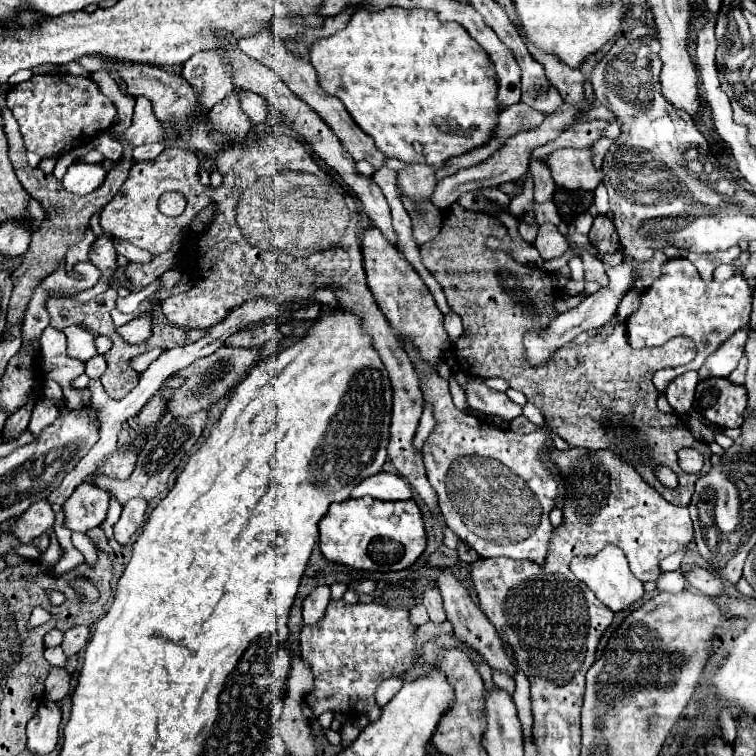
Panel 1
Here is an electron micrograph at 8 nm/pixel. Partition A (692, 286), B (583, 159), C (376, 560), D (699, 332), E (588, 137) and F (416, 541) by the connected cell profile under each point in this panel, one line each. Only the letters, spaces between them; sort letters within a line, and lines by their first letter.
A D
B
C F
E

